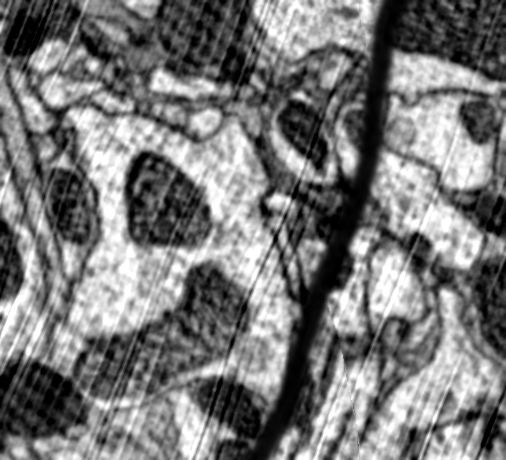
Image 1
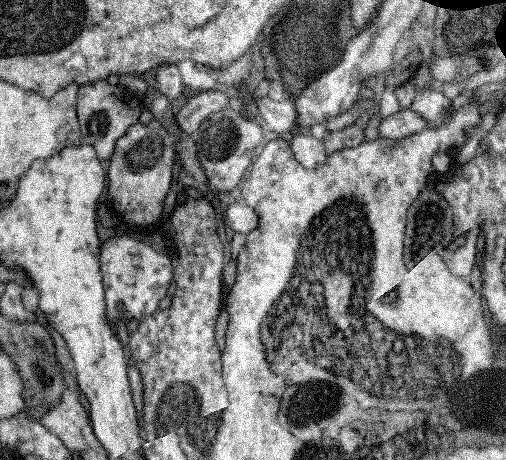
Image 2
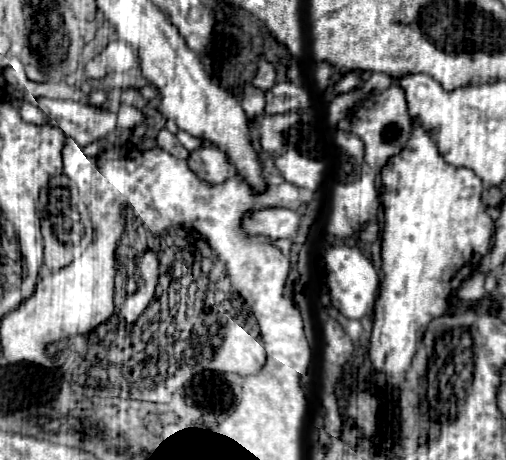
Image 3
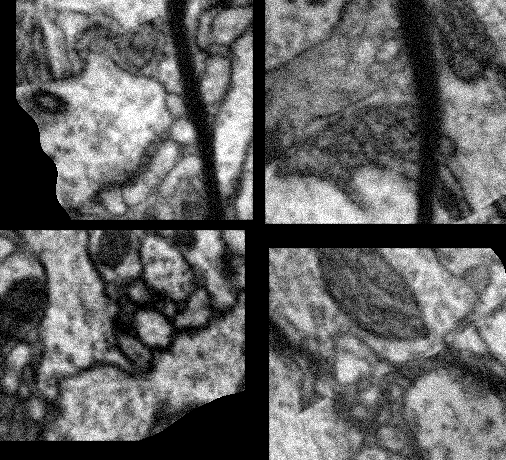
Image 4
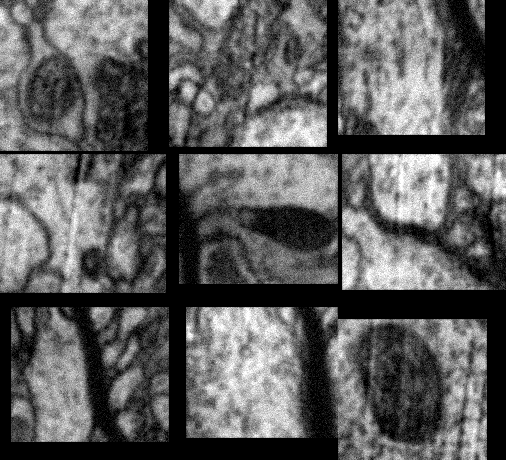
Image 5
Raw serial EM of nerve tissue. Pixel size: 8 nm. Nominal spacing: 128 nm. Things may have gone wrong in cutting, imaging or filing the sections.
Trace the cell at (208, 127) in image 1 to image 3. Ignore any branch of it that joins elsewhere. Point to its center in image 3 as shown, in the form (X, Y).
(211, 167)

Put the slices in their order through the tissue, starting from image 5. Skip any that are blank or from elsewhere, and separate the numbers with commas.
5, 4, 3, 2, 1

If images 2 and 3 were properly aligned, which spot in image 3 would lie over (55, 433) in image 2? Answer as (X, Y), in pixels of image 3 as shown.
(438, 440)

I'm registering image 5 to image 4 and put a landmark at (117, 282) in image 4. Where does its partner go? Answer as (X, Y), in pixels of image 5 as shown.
(23, 395)

